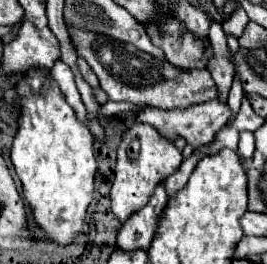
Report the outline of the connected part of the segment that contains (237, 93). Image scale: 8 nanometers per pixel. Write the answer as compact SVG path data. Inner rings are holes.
M234 75L232 87L230 89L230 93L229 93L228 101L227 101L227 104L232 111L232 116L229 119L227 125L230 125L234 121L237 113L240 110L240 106L242 102L241 100L244 96L243 92L244 92L243 87L242 87L239 77L237 77L237 75Z

